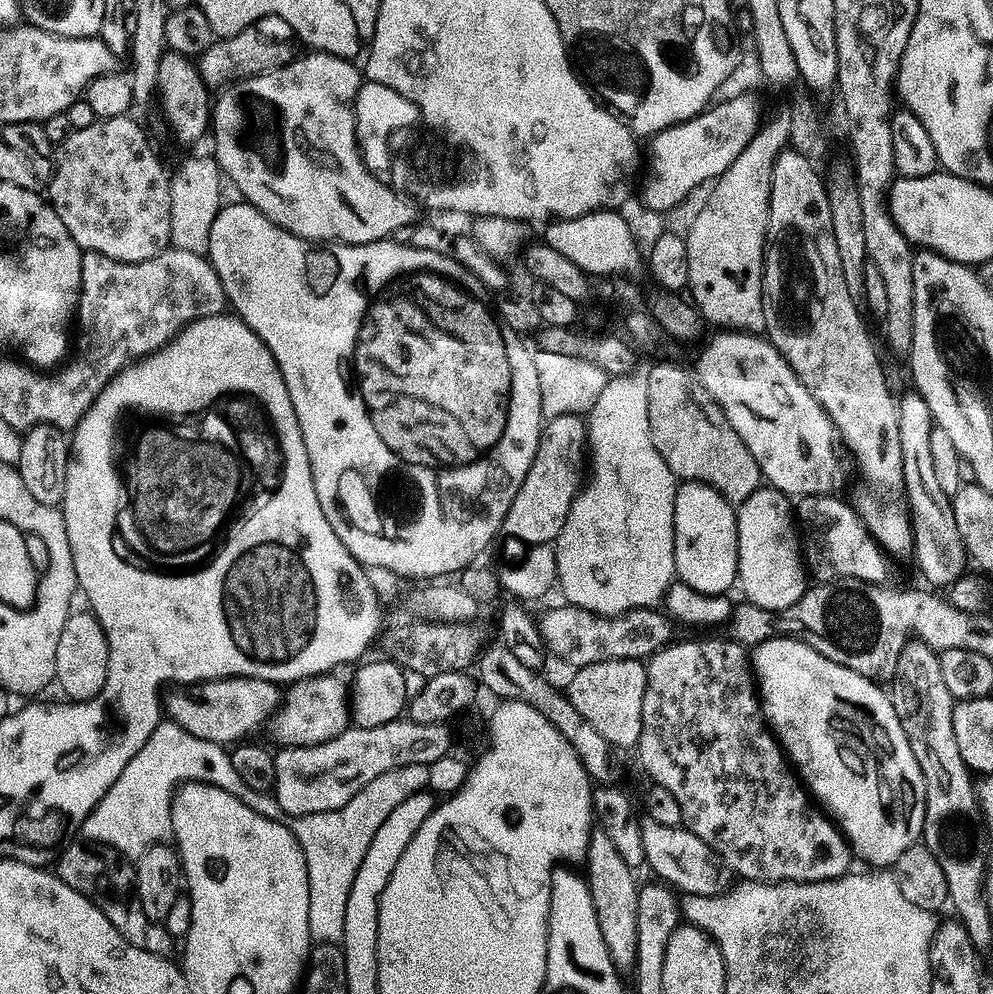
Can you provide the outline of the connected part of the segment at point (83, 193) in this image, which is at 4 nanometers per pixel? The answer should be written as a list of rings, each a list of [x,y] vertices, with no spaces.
[[[127,115],[110,120],[96,120],[93,121],[94,124],[82,130],[73,131],[71,138],[55,149],[52,182],[46,189],[46,196],[50,201],[51,208],[57,212],[58,218],[62,218],[66,230],[70,230],[74,242],[81,250],[84,252],[97,252],[106,258],[117,260],[123,264],[141,264],[147,260],[155,259],[169,247],[172,239],[172,199],[170,198],[172,182],[170,172],[164,169],[163,162],[156,157],[156,152],[149,142],[145,130],[132,119],[133,117]]]

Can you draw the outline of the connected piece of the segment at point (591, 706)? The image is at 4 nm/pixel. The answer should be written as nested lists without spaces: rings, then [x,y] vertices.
[[[611,660],[586,666],[575,673],[566,695],[572,705],[616,750],[635,749],[642,738],[642,702],[648,689],[648,670],[639,660]]]

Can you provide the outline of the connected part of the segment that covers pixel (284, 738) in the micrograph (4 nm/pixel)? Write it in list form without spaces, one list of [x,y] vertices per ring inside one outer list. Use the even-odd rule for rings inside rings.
[[[325,674],[315,676],[313,680],[301,680],[299,684],[291,685],[283,697],[280,711],[272,717],[270,729],[272,736],[284,748],[309,748],[337,740],[350,727],[350,688],[339,680],[339,675]]]

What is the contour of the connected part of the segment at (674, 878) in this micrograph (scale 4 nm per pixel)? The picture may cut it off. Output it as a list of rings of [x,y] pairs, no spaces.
[[[649,819],[641,823],[640,829],[642,842],[646,845],[646,865],[652,868],[656,875],[653,877],[659,878],[667,887],[684,896],[714,896],[721,891],[720,883],[724,880],[720,873],[721,865],[712,864],[712,847],[702,842],[698,834],[683,826],[658,826],[658,822]]]

